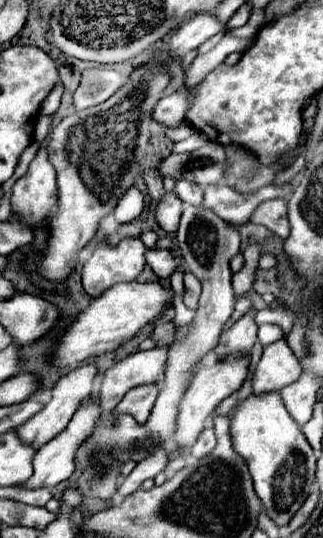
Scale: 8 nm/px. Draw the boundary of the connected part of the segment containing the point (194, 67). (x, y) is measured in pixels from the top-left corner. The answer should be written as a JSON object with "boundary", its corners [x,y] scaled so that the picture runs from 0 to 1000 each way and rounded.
{"boundary":[[[718,65],[687,69],[687,76],[656,95],[644,95],[632,102],[613,102],[588,117],[582,132],[570,136],[570,162],[588,162],[588,158],[619,154],[656,128],[669,128],[675,121],[687,121],[687,113],[712,99],[724,99],[724,95],[755,99],[774,87],[774,80],[780,80],[780,72],[743,72],[743,69],[718,69]]]}

